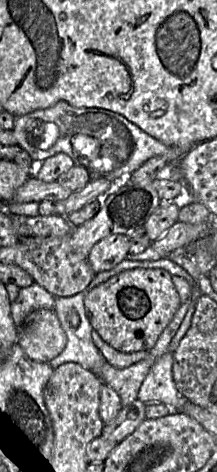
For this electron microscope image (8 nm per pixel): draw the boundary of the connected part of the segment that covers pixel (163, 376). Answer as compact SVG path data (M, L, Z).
M166 352L155 360L138 391L137 399L144 403L162 402L174 412L181 412L188 401L176 388L173 380L173 353Z

